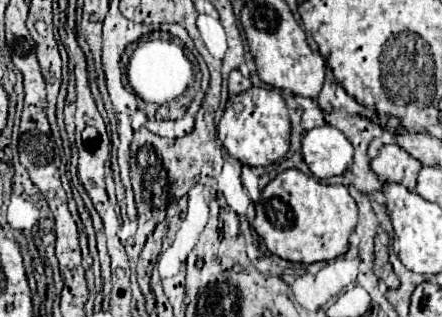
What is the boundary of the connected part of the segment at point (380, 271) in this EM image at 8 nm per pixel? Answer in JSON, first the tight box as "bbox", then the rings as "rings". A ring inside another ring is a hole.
{"bbox":[375,246,399,288],"rings":[[[375,246],[375,276],[379,280],[383,280],[389,288],[397,288],[399,286],[399,278],[395,276],[393,268],[391,268],[391,262],[389,262],[389,250],[383,246]]]}

